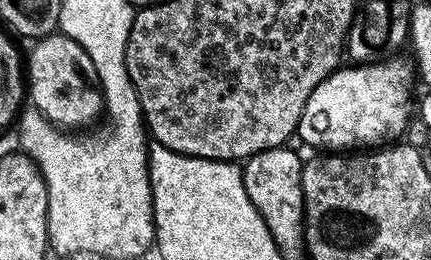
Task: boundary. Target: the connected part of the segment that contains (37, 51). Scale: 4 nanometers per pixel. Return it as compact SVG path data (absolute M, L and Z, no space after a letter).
M61 34L41 37L35 44L38 45L30 52L30 66L28 62L28 96L34 99L33 107L54 127L63 130L86 130L97 125L104 105L92 58L72 38Z

